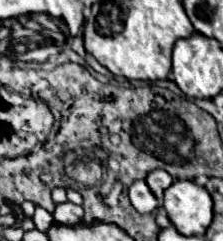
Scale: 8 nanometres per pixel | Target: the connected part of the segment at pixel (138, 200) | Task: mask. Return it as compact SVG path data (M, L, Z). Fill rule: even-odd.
M135 181L129 187L129 199L139 213L151 213L157 209L157 199L145 181Z

